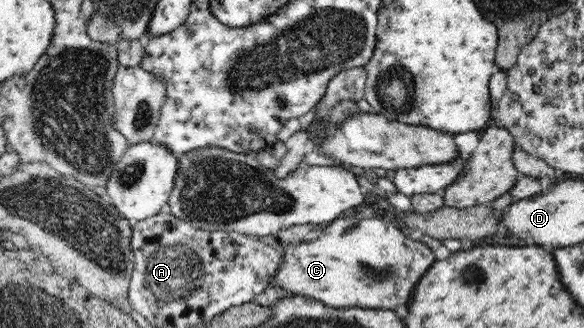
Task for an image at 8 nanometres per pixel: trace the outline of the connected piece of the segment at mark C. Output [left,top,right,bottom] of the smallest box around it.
[269,217,436,312]

